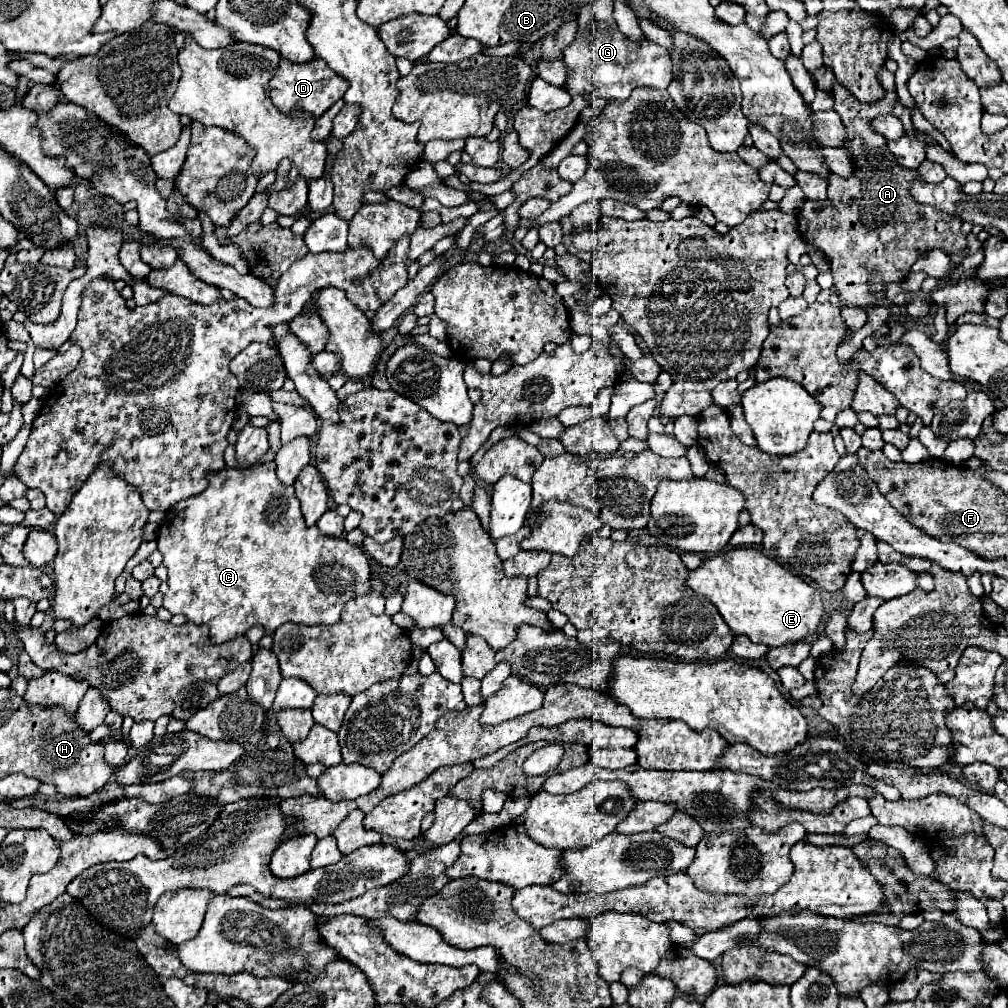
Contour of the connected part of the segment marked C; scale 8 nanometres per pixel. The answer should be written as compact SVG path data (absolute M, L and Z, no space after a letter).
M268 462L258 468L222 468L218 472L208 472L208 488L196 496L190 496L186 500L180 500L174 504L174 508L168 512L166 524L162 526L156 542L158 542L158 552L164 556L162 564L168 568L168 592L164 594L164 608L170 610L172 614L186 614L190 622L194 624L206 624L210 628L210 640L214 644L228 642L236 636L246 634L248 628L262 624L266 626L268 632L274 632L278 626L284 622L302 622L302 624L336 624L340 620L340 612L344 604L350 598L364 596L370 592L370 566L368 566L368 556L360 546L352 546L346 538L326 538L326 534L320 534L316 526L306 526L302 522L302 512L298 506L298 498L294 494L294 486L282 486L276 478L276 464Z

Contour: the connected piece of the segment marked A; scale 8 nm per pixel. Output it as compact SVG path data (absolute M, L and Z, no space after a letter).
M834 80L832 88L834 112L840 114L846 126L846 148L854 154L854 178L842 178L832 174L828 180L826 200L806 200L798 210L798 230L810 246L824 252L834 276L834 290L844 306L868 308L876 304L868 284L868 270L880 270L886 284L902 280L912 264L930 250L942 250L944 254L960 254L968 250L966 236L960 226L962 220L950 214L942 214L932 206L922 206L910 198L910 182L922 178L916 170L906 170L894 162L888 152L886 138L876 130L870 130L870 122L880 114L892 114L898 94L886 92L882 102L862 104L842 82Z

